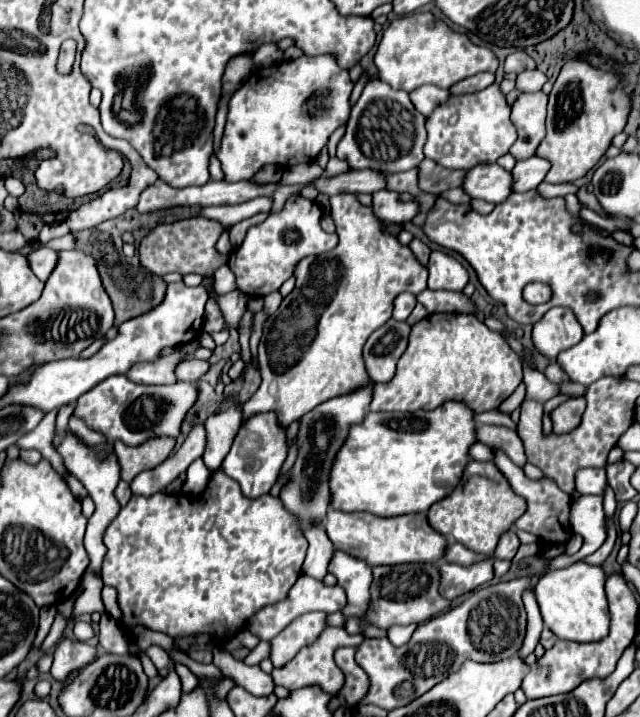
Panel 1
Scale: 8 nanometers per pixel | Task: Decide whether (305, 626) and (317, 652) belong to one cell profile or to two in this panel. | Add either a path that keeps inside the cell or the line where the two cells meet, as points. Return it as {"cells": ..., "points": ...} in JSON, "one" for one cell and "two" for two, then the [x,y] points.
{"cells":"two","points":[[275,667],[280,668],[288,664],[289,660],[292,660],[292,657],[295,657],[301,648],[315,642],[321,635],[321,632],[327,628]]}

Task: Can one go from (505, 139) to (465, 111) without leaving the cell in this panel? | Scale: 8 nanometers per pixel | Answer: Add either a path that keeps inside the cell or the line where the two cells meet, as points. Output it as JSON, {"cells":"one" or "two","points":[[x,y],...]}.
{"cells":"one","points":[[485,125]]}

